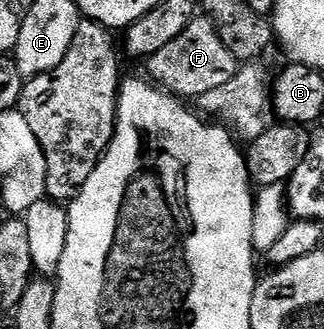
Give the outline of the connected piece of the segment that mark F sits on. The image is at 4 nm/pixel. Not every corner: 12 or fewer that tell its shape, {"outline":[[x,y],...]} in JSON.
{"outline":[[208,16],[155,56],[148,81],[196,100],[227,84],[239,63]]}

